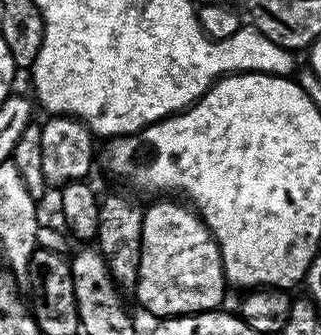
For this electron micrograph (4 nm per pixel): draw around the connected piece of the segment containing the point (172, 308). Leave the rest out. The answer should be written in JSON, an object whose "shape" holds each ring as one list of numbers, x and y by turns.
{"shape":[[170,197,159,199,162,200,147,206,142,213,144,229,140,245,140,277,136,288,139,305,158,315,154,317,219,310,223,306,222,298,228,292,228,284,218,242,197,211,185,202,173,203]]}

